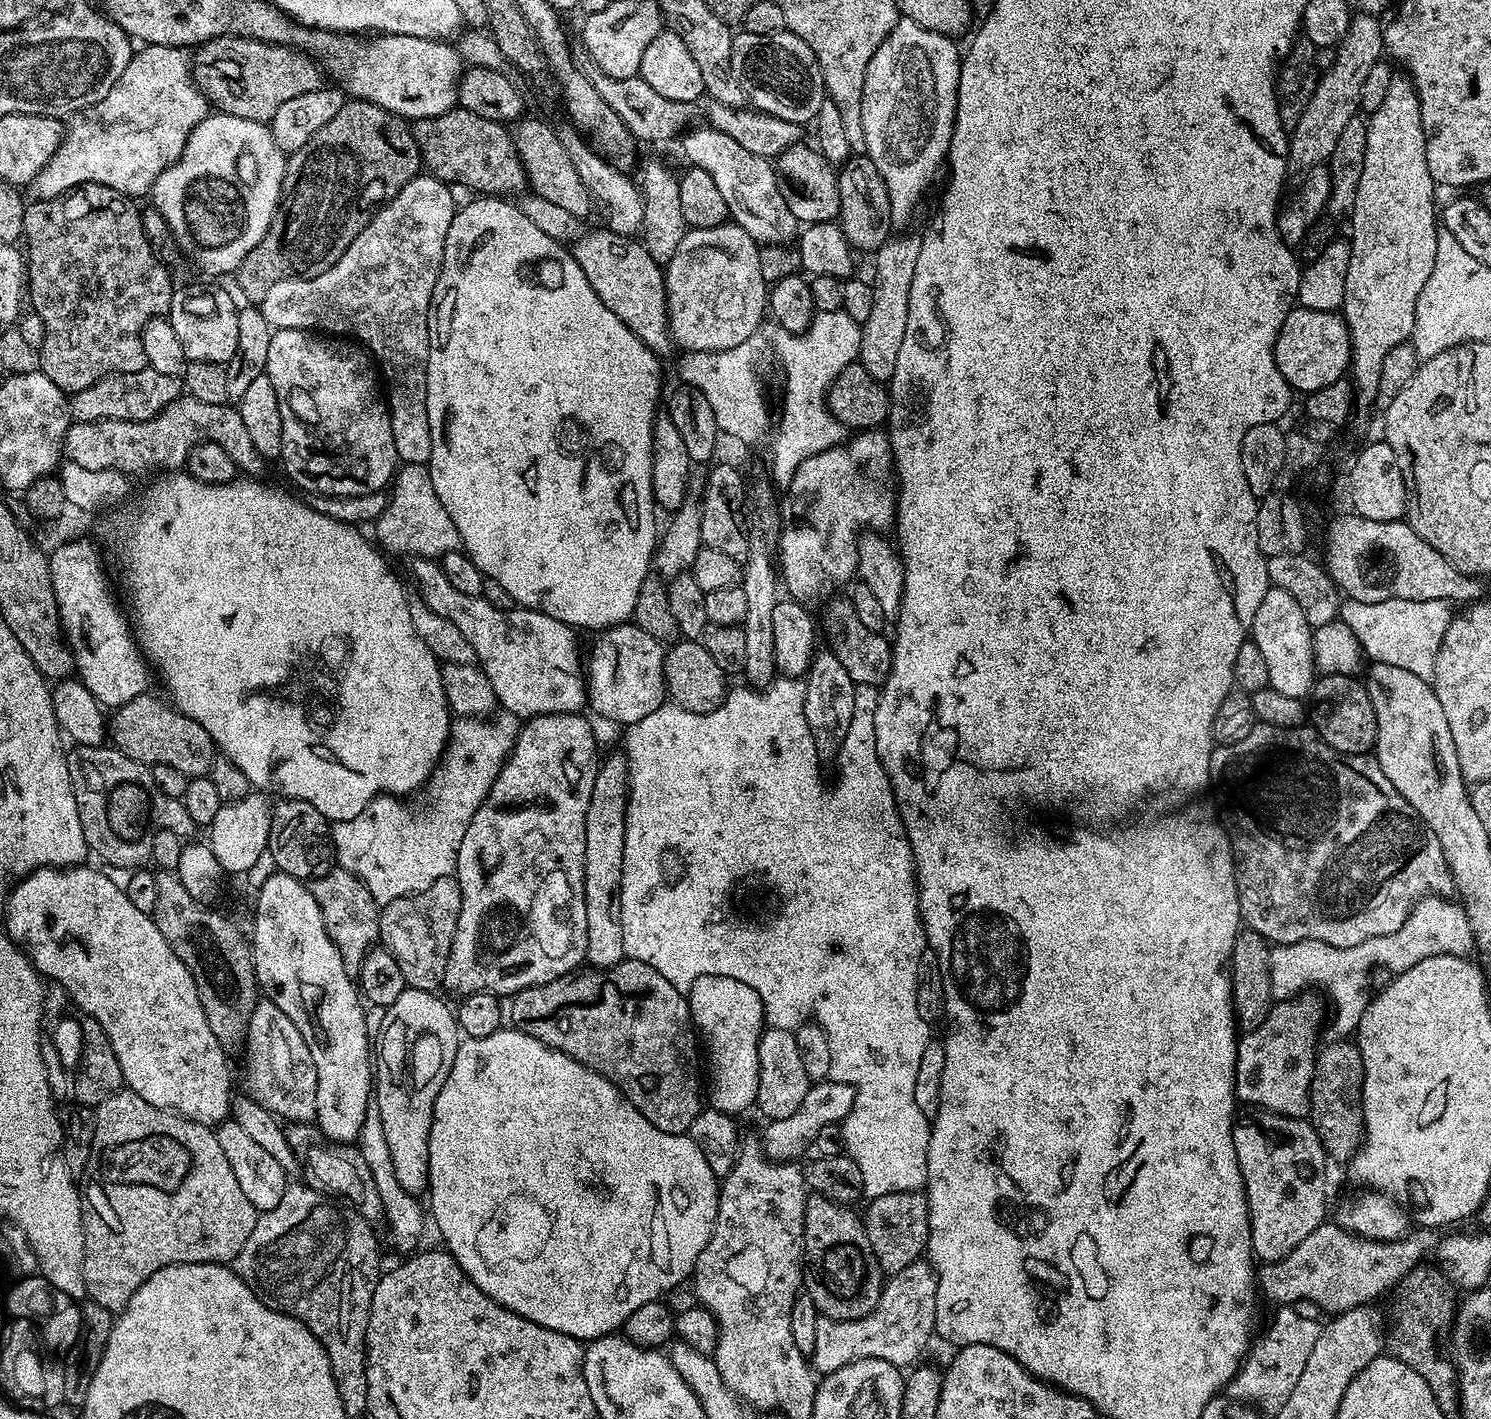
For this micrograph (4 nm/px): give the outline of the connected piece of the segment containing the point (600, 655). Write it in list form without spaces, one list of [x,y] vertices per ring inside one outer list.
[[[635,622],[615,624],[613,628],[601,631],[600,636],[592,644],[592,653],[586,656],[587,703],[600,716],[613,720],[616,724],[627,726],[646,718],[646,714],[654,714],[666,702],[664,687],[664,654],[665,645],[661,641],[650,638],[646,630],[639,628]]]

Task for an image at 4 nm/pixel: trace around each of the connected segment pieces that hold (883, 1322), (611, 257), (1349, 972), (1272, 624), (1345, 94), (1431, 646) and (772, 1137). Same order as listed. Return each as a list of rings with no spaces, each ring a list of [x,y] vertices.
[[[917,1262],[885,1279],[878,1306],[874,1306],[870,1314],[857,1320],[832,1320],[829,1316],[820,1316],[814,1330],[810,1364],[817,1373],[827,1374],[862,1358],[882,1358],[882,1362],[890,1362],[904,1370],[919,1361],[916,1359],[923,1354],[935,1331],[936,1274],[931,1264]]]
[[[600,226],[588,236],[579,237],[571,245],[572,256],[582,266],[582,274],[594,286],[594,294],[626,327],[638,337],[651,352],[664,358],[674,341],[668,331],[668,291],[664,288],[665,269],[646,251],[639,239],[619,236],[606,226]]]
[[[1429,894],[1418,900],[1412,913],[1394,934],[1370,938],[1358,946],[1339,948],[1317,940],[1303,940],[1293,944],[1278,944],[1270,951],[1270,982],[1273,1001],[1291,1000],[1305,990],[1325,988],[1327,999],[1336,1007],[1336,1017],[1326,1024],[1329,1041],[1343,1040],[1356,1031],[1358,1022],[1370,999],[1368,975],[1372,968],[1389,968],[1395,974],[1410,970],[1422,958],[1431,956],[1468,956],[1474,948],[1468,916],[1459,903],[1451,904],[1440,894]]]
[[[1269,586],[1266,590],[1266,598],[1258,606],[1258,614],[1254,614],[1252,631],[1250,633],[1251,643],[1258,646],[1258,651],[1262,653],[1266,661],[1266,670],[1270,673],[1268,687],[1278,690],[1278,694],[1286,694],[1286,698],[1298,698],[1303,701],[1312,691],[1312,685],[1318,679],[1314,654],[1312,653],[1312,625],[1306,622],[1306,614],[1302,614],[1302,606],[1286,594],[1286,590]]]
[[[1353,15],[1347,34],[1335,49],[1336,57],[1333,58],[1332,65],[1325,72],[1319,73],[1314,98],[1310,98],[1302,118],[1298,118],[1298,122],[1290,129],[1288,166],[1293,173],[1296,171],[1297,174],[1303,174],[1328,161],[1343,128],[1351,120],[1357,119],[1361,111],[1362,82],[1366,82],[1370,74],[1370,66],[1381,63],[1383,56],[1380,55],[1384,48],[1386,52],[1381,21],[1375,15]]]
[[[1345,599],[1338,616],[1350,630],[1354,630],[1354,638],[1358,638],[1369,661],[1398,666],[1401,670],[1410,670],[1410,674],[1418,674],[1418,678],[1431,681],[1444,631],[1454,615],[1453,609],[1448,608],[1451,607],[1447,600],[1387,600],[1369,604],[1366,600]]]
[[[827,1078],[820,1083],[813,1083],[808,1089],[806,1098],[802,1098],[802,1106],[790,1118],[782,1122],[768,1122],[763,1126],[764,1136],[762,1135],[762,1147],[764,1155],[773,1162],[796,1162],[801,1158],[810,1142],[818,1138],[818,1130],[822,1130],[824,1124],[840,1124],[850,1114],[854,1106],[856,1088],[846,1082]]]

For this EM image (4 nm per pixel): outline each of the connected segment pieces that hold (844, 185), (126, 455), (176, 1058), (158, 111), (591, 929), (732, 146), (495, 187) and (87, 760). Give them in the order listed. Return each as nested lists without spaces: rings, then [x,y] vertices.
[[[853,155],[850,163],[839,169],[838,194],[840,195],[838,225],[844,232],[845,241],[853,249],[861,248],[868,254],[875,253],[876,249],[882,247],[893,235],[894,225],[890,214],[890,194],[886,190],[886,182],[882,174],[878,174],[878,166],[874,166],[874,162],[868,155]]]
[[[181,394],[170,406],[163,408],[158,415],[149,420],[95,420],[94,422],[75,421],[68,426],[68,433],[64,439],[64,456],[69,461],[84,466],[89,470],[116,469],[125,474],[140,476],[143,472],[152,472],[155,468],[160,470],[180,470],[188,463],[190,450],[198,442],[213,440],[234,458],[237,469],[249,477],[256,478],[261,475],[264,468],[265,457],[254,446],[250,438],[250,430],[244,421],[244,413],[239,407],[231,403],[215,404],[214,402],[198,402],[198,398]]]
[[[69,866],[66,868],[39,868],[34,870],[22,880],[17,880],[12,886],[12,891],[8,893],[8,903],[3,909],[3,927],[8,933],[8,937],[14,943],[30,953],[32,967],[37,972],[43,974],[49,981],[60,984],[64,991],[68,993],[69,1001],[77,1004],[81,1013],[92,1016],[102,1026],[106,1038],[110,1038],[110,1046],[114,1046],[114,1054],[118,1054],[118,1066],[122,1066],[124,1084],[127,1091],[138,1094],[150,1102],[150,1106],[158,1106],[167,1112],[175,1112],[177,1116],[185,1116],[188,1120],[193,1120],[199,1124],[209,1126],[219,1126],[229,1119],[232,1110],[234,1091],[232,1092],[232,1072],[228,1069],[229,1053],[214,1038],[214,1030],[210,1030],[210,1022],[206,1022],[206,1010],[202,1010],[202,998],[198,994],[198,986],[182,966],[182,958],[170,950],[170,942],[162,938],[162,930],[158,930],[156,921],[149,913],[137,910],[130,903],[130,898],[118,883],[115,884],[104,872],[95,872],[89,866]]]
[[[144,44],[141,49],[141,52],[140,49],[133,51],[132,61],[128,63],[126,70],[122,70],[118,82],[114,82],[114,86],[110,86],[110,94],[106,94],[106,98],[102,98],[98,103],[92,104],[88,108],[80,109],[79,112],[75,113],[67,121],[64,140],[58,146],[54,158],[50,158],[50,162],[46,162],[46,166],[31,182],[30,191],[33,192],[31,195],[35,199],[49,200],[55,196],[63,196],[65,192],[71,192],[86,184],[104,184],[108,188],[113,188],[115,192],[119,192],[120,195],[129,198],[137,198],[136,196],[147,197],[152,184],[158,178],[158,174],[162,174],[170,165],[175,164],[179,160],[192,131],[210,115],[210,105],[204,95],[200,93],[199,86],[192,78],[190,56],[185,49],[171,48],[170,46],[162,46],[161,44]]]
[[[616,750],[613,756],[605,755],[600,761],[600,769],[594,778],[594,794],[590,794],[590,806],[586,806],[586,858],[584,859],[584,897],[586,898],[586,960],[593,968],[612,968],[625,959],[622,942],[622,858],[626,846],[626,806],[628,805],[628,757]]]
[[[711,126],[689,127],[683,133],[683,140],[687,163],[691,167],[706,170],[706,174],[714,178],[728,207],[729,217],[739,228],[746,230],[746,234],[750,234],[757,245],[791,245],[797,239],[798,222],[794,214],[790,214],[790,206],[786,206],[782,181],[769,157],[750,154],[750,150],[734,142],[730,134]]]
[[[457,106],[441,116],[415,121],[414,131],[420,147],[423,167],[446,185],[461,184],[464,188],[473,188],[476,191],[473,193],[487,194],[497,198],[512,198],[512,195],[515,197],[529,187],[528,171],[524,168],[524,163],[520,161],[516,144],[512,141],[512,133],[499,120],[482,118],[462,106]]]
[[[80,744],[75,745],[67,753],[67,757],[70,782],[74,798],[78,802],[78,818],[82,818],[82,834],[86,834],[89,849],[95,855],[97,852],[106,863],[113,864],[116,868],[139,869],[152,860],[154,838],[159,831],[172,831],[181,838],[188,838],[187,836],[194,831],[183,799],[162,794],[162,790],[158,790],[158,782],[154,782],[152,768],[143,760],[130,758],[111,746]]]

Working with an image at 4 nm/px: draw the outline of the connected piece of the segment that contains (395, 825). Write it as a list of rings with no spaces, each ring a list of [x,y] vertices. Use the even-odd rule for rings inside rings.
[[[501,711],[495,718],[453,719],[448,745],[444,747],[440,763],[422,789],[424,805],[411,812],[404,805],[403,799],[381,794],[366,805],[362,814],[354,814],[354,818],[349,820],[335,821],[331,825],[335,863],[347,872],[354,873],[380,906],[394,902],[394,898],[399,896],[413,896],[416,892],[426,890],[426,886],[438,882],[438,878],[453,875],[458,862],[458,846],[462,846],[462,834],[466,834],[470,818],[474,818],[478,806],[482,806],[486,794],[490,794],[492,784],[498,778],[504,761],[508,759],[512,743],[516,741],[521,727],[521,721],[505,711]]]

